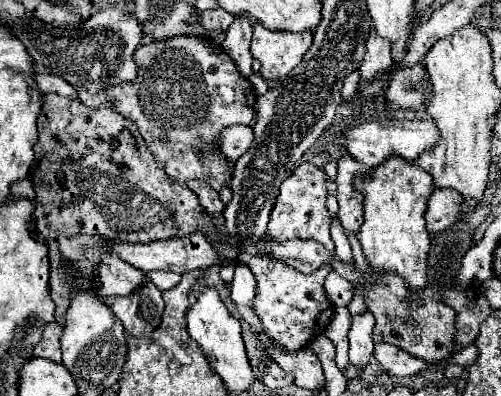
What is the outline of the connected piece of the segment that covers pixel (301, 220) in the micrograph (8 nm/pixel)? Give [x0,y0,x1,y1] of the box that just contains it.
[269,162,335,254]

